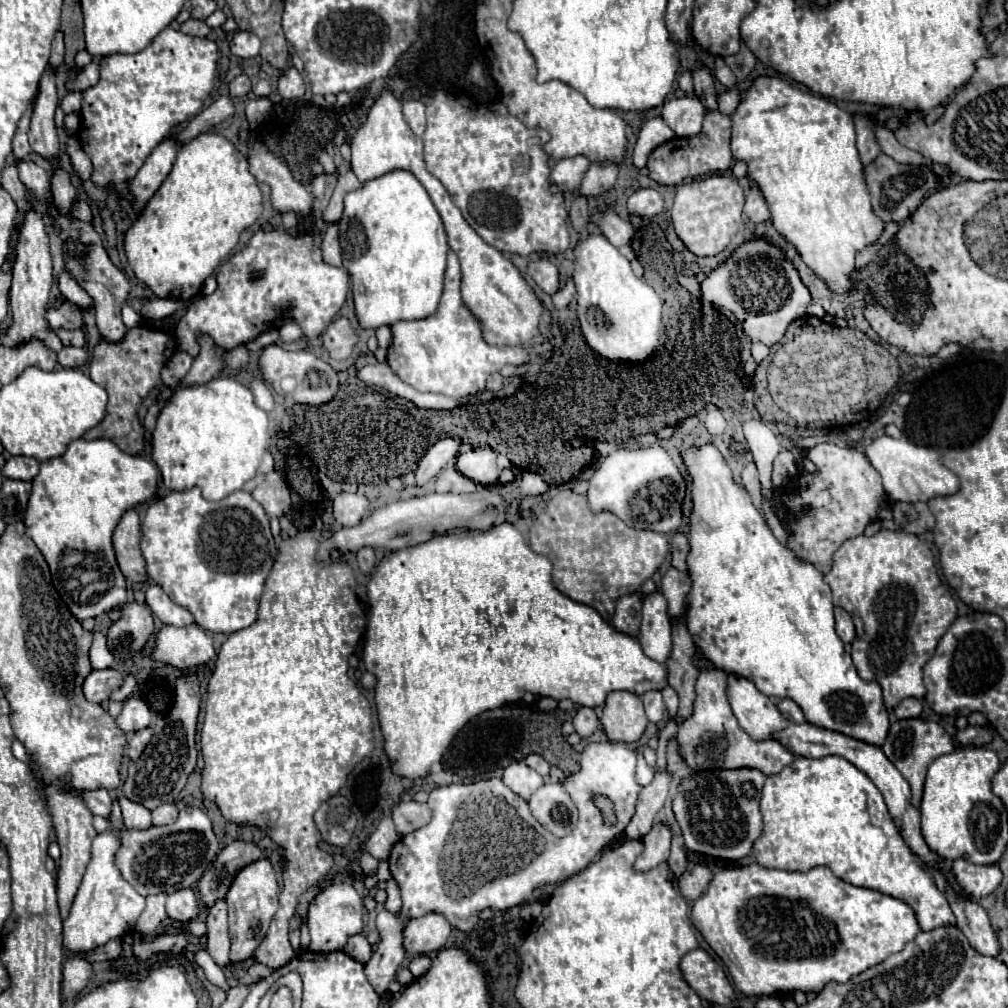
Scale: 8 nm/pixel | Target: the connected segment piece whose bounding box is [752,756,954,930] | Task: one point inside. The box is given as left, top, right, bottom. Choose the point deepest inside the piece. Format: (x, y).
(825, 812)

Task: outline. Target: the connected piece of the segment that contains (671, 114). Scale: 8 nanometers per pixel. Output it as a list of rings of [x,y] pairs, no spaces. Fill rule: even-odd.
[[[698,96],[672,98],[664,102],[662,118],[676,136],[694,136],[702,130],[704,108]]]

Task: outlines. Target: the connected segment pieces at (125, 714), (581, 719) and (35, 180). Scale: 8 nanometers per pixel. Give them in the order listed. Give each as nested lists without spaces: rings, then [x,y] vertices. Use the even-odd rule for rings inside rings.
[[[128,698],[124,700],[124,708],[116,718],[116,724],[124,734],[148,728],[152,724],[152,710],[146,706],[144,700]]]
[[[578,708],[572,724],[574,724],[576,732],[578,732],[582,738],[588,738],[588,736],[592,736],[592,734],[600,728],[600,718],[598,718],[598,714],[594,712],[594,708]]]
[[[20,162],[18,168],[20,168],[20,180],[24,182],[26,188],[30,188],[42,200],[50,198],[50,180],[40,166],[36,166],[34,162]]]

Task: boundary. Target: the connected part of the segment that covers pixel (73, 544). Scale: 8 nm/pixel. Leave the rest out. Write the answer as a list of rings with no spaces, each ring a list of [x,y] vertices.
[[[74,440],[68,444],[62,456],[40,464],[40,472],[32,480],[32,494],[24,518],[26,534],[46,558],[52,584],[76,620],[82,622],[86,618],[96,618],[126,604],[126,580],[114,558],[112,530],[126,510],[154,496],[156,482],[158,468],[152,462],[118,450],[118,446],[114,446],[110,440]]]

